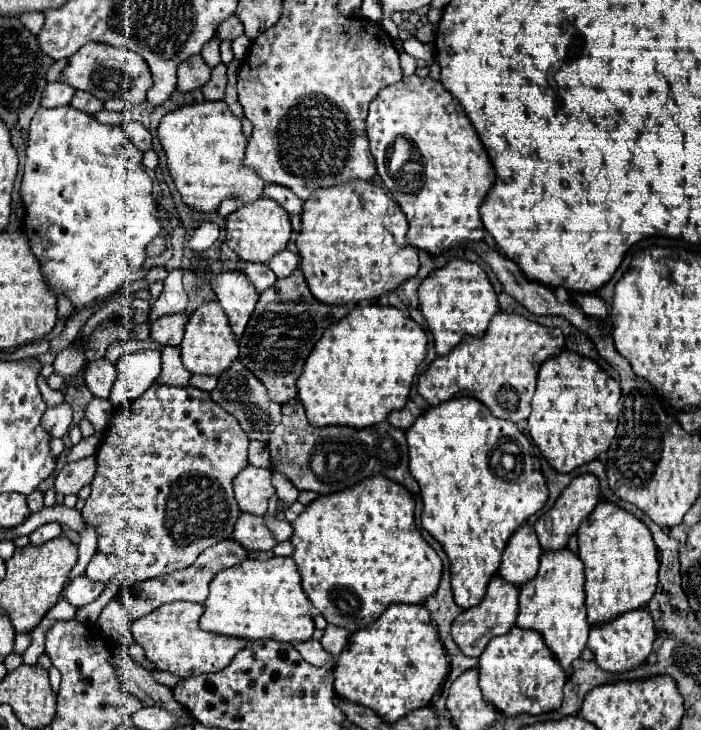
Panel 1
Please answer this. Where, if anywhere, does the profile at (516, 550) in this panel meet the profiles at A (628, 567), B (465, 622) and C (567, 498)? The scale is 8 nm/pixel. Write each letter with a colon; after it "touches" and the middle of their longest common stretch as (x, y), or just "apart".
A: apart
B: touches (507, 581)
C: touches (538, 538)

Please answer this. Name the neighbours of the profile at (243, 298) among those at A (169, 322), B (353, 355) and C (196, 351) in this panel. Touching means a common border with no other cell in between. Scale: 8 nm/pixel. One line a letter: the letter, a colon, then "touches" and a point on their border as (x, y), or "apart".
A: apart
B: apart
C: touches (227, 317)

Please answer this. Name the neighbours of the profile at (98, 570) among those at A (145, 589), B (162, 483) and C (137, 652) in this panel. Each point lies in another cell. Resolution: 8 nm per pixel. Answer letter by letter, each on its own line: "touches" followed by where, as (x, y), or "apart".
A: apart
B: touches (118, 557)
C: apart

